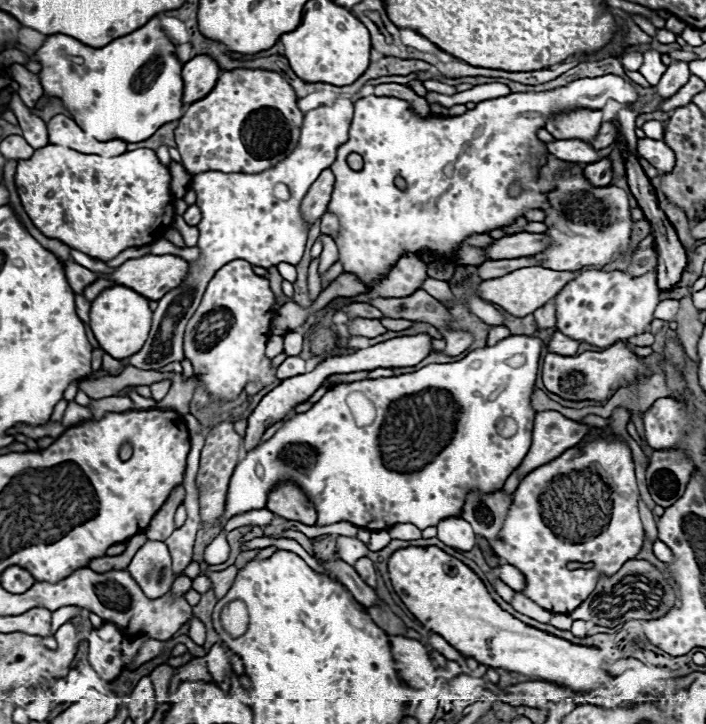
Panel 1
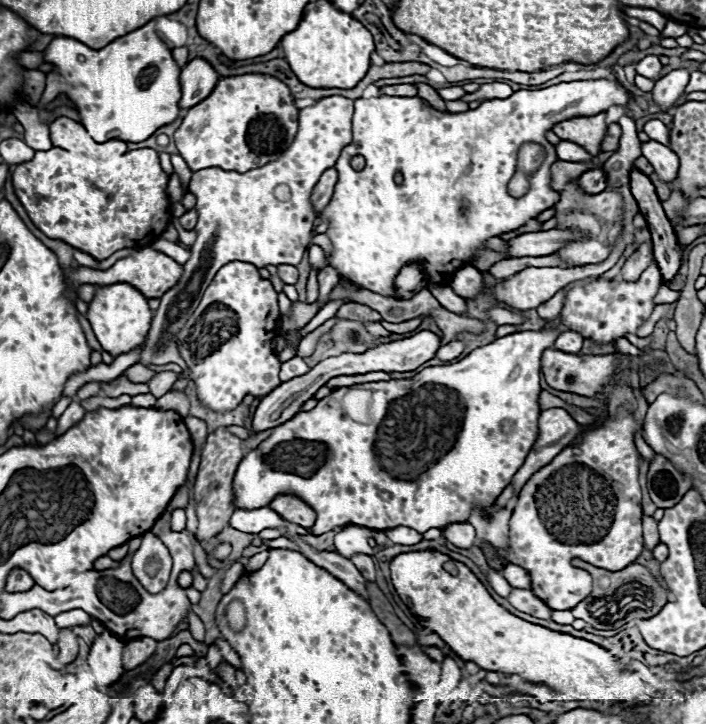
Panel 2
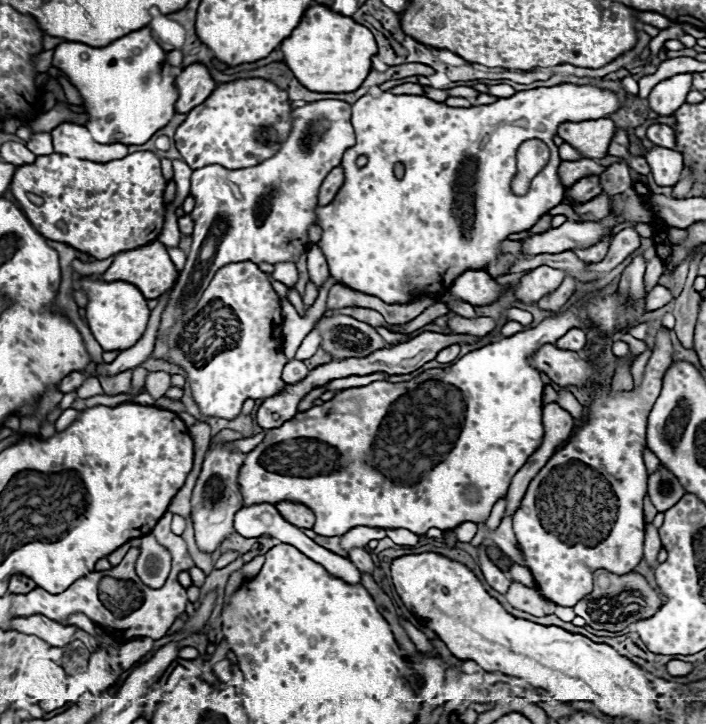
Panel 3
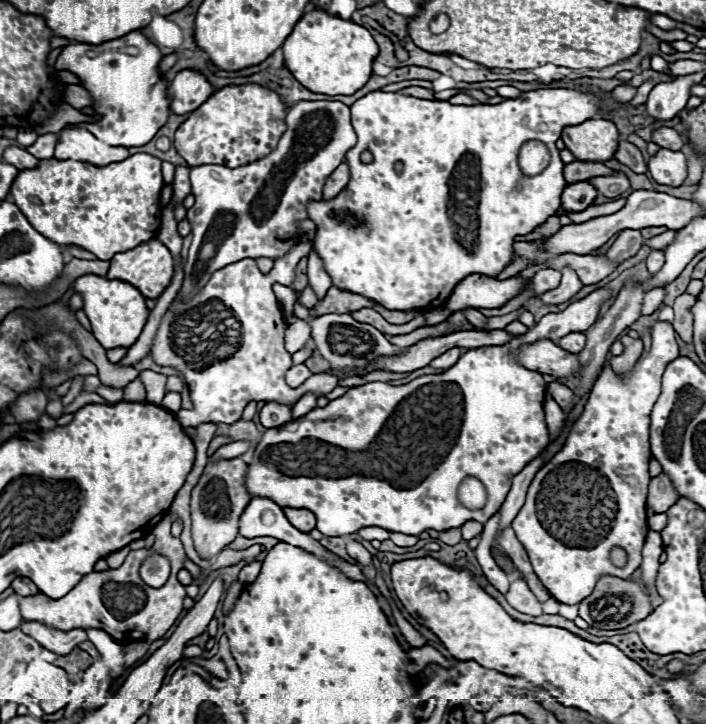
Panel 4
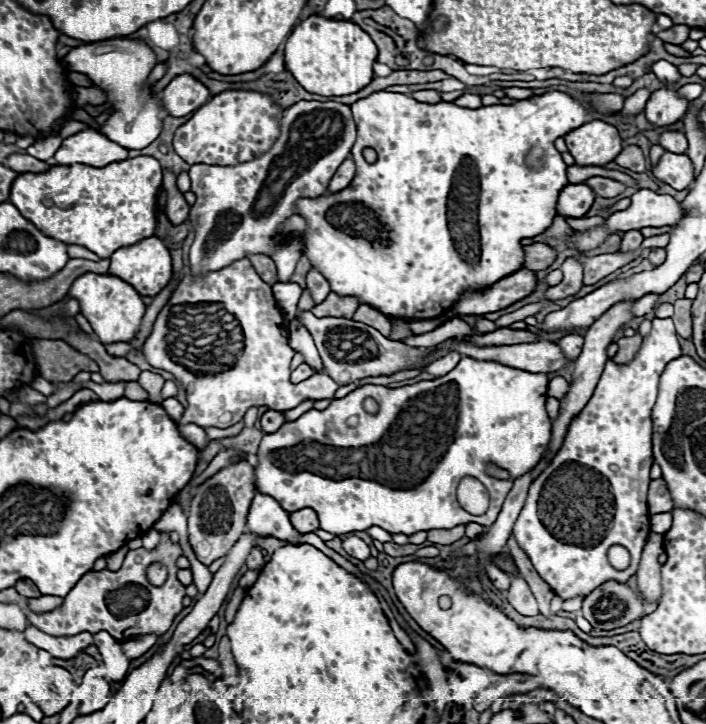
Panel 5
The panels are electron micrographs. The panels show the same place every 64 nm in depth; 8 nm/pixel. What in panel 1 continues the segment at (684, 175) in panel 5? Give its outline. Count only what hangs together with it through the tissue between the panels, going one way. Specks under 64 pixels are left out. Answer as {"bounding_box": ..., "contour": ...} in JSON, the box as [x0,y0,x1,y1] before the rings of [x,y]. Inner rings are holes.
{"bounding_box":[638,138,676,174],"contour":[[[642,138],[638,140],[638,156],[646,158],[660,174],[668,174],[670,170],[674,170],[674,162],[676,156],[674,152],[660,140],[650,140],[650,138]]]}

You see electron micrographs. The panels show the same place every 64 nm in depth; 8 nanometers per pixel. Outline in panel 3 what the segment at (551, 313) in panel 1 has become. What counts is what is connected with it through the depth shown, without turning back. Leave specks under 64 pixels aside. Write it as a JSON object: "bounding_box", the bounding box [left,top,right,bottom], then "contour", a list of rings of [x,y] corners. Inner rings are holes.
{"bounding_box":[538,276,578,310],"contour":[[[566,276],[564,282],[562,282],[562,286],[560,286],[558,290],[554,290],[554,292],[548,294],[546,298],[540,298],[540,300],[538,300],[538,306],[540,306],[542,310],[560,310],[560,306],[564,306],[566,300],[574,294],[576,284],[578,284],[576,278]]]}

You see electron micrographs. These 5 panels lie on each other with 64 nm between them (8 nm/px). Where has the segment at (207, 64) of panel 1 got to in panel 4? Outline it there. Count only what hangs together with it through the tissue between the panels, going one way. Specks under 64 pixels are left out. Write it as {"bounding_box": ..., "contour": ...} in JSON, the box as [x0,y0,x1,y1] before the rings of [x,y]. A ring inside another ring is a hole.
{"bounding_box":[168,70,214,116],"contour":[[[182,70],[168,86],[170,110],[172,114],[180,114],[180,116],[188,114],[196,110],[200,104],[204,104],[212,94],[214,94],[214,88],[200,72]]]}

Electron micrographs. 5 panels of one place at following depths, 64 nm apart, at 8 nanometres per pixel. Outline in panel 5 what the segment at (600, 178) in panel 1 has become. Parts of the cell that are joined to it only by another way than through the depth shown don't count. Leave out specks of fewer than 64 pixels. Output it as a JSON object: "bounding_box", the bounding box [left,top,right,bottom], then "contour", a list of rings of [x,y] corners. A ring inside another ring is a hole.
{"bounding_box":[558,184,594,218],"contour":[[[568,184],[558,196],[558,216],[582,218],[594,202],[594,192],[586,184]]]}

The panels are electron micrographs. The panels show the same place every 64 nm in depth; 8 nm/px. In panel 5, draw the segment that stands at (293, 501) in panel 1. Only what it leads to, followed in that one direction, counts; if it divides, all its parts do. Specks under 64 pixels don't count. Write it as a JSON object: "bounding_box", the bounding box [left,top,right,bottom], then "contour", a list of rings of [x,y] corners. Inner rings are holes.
{"bounding_box":[290,508,320,534],"contour":[[[310,508],[292,512],[292,514],[290,514],[290,520],[292,520],[294,528],[296,528],[300,534],[308,534],[308,532],[316,532],[316,530],[320,530],[318,516],[316,516],[316,512],[310,510]]]}

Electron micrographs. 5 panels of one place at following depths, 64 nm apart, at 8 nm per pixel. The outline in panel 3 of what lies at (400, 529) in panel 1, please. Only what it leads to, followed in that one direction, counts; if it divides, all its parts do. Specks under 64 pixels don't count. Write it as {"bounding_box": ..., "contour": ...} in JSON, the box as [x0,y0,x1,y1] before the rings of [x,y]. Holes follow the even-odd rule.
{"bounding_box":[388,530,420,546],"contour":[[[388,530],[388,538],[392,538],[394,544],[398,544],[398,546],[414,546],[420,540],[420,536],[412,534],[408,530]]]}

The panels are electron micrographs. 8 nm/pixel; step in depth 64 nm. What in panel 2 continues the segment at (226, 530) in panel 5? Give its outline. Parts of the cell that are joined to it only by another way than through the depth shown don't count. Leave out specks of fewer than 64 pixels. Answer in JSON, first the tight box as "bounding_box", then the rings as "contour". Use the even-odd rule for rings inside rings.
{"bounding_box":[194,428,244,542],"contour":[[[218,428],[216,432],[208,434],[206,446],[202,450],[202,464],[194,482],[194,500],[196,500],[196,516],[198,516],[196,538],[200,542],[210,542],[214,536],[218,536],[224,528],[230,526],[230,514],[236,510],[232,480],[242,458],[244,458],[242,440],[228,434],[226,428]]]}

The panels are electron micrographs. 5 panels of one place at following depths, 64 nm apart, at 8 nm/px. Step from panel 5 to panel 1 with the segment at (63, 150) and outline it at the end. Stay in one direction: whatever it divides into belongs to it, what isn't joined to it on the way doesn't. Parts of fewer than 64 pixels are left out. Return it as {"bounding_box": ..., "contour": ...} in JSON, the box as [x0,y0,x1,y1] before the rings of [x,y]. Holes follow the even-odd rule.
{"bounding_box":[48,114,126,156],"contour":[[[58,114],[48,122],[48,134],[50,144],[68,146],[72,150],[84,152],[84,154],[98,154],[98,156],[118,156],[126,152],[126,142],[122,140],[110,140],[110,142],[98,142],[94,138],[88,138],[84,130],[68,116]]]}

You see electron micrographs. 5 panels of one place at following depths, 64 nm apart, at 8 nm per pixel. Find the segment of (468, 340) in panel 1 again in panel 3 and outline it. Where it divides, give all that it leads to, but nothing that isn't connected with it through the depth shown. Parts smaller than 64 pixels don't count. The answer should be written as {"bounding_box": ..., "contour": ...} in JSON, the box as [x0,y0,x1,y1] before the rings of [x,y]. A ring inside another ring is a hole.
{"bounding_box":[436,344,460,364],"contour":[[[452,344],[452,346],[448,346],[448,348],[444,348],[444,350],[438,352],[436,362],[450,364],[450,362],[454,362],[458,358],[458,354],[460,354],[460,344]]]}

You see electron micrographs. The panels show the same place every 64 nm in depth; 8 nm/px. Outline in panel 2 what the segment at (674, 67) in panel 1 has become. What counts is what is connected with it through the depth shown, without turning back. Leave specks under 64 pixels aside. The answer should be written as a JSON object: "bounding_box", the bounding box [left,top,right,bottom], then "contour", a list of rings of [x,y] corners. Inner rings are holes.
{"bounding_box":[652,70,690,112],"contour":[[[672,70],[668,76],[660,78],[652,90],[652,100],[656,106],[660,106],[662,112],[668,112],[676,106],[678,98],[682,96],[682,90],[686,88],[686,82],[690,80],[688,70]]]}

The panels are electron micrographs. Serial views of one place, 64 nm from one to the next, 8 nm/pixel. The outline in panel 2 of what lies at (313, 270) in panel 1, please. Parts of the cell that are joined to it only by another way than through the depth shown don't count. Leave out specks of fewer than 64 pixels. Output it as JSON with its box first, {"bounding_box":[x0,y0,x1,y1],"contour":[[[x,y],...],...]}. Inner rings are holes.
{"bounding_box":[306,272,318,304],"contour":[[[310,272],[308,288],[306,288],[306,304],[316,302],[316,298],[318,298],[318,280],[316,280],[316,272]]]}

